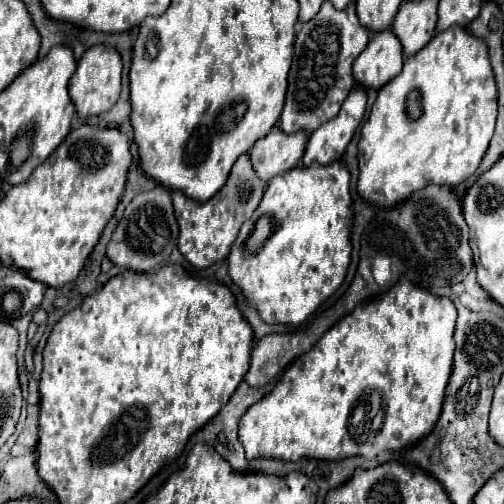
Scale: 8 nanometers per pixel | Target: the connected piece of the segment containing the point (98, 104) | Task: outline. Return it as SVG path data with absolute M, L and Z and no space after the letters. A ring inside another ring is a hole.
M92 46L84 52L84 56L78 60L74 76L70 78L70 96L76 106L76 114L80 118L100 116L116 104L120 96L120 72L122 72L122 58L116 50L106 46Z

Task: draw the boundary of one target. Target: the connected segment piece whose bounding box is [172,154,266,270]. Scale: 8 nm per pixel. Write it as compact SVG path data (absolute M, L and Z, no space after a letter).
M242 154L238 162L234 162L234 168L230 170L230 176L226 184L216 192L208 202L192 202L192 198L184 196L182 192L172 192L172 202L174 202L174 212L180 224L180 238L178 238L178 248L184 254L184 258L194 266L194 268L208 268L220 260L226 260L230 252L230 244L236 240L240 226L244 220L252 216L256 206L262 200L266 184L258 180L248 154Z

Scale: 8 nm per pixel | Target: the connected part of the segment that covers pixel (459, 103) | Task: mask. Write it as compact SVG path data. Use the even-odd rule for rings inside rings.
M448 28L446 32L440 32L434 36L434 40L430 40L430 44L426 44L426 48L422 48L418 54L410 56L404 62L402 72L390 80L390 84L382 86L378 90L378 98L370 110L368 120L362 126L362 140L358 142L358 168L360 168L360 178L358 178L358 194L368 202L368 204L376 204L382 208L392 208L398 206L402 202L406 202L414 192L422 190L428 184L440 184L440 186L458 186L462 184L466 178L470 178L480 162L482 156L486 154L492 134L494 134L494 124L496 124L496 114L498 114L498 92L496 92L496 84L494 84L494 74L490 68L490 58L486 54L486 42L474 34L470 34L464 28Z

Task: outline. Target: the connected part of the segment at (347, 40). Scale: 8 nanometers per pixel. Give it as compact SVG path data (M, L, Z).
M324 2L320 12L306 24L302 24L300 32L296 34L296 42L294 42L294 60L292 60L292 68L288 74L288 90L286 90L286 104L280 116L280 130L286 134L294 134L294 132L314 132L318 126L322 126L324 122L328 122L330 118L334 118L342 106L342 102L346 100L346 96L350 94L352 86L354 86L354 78L352 78L352 62L358 58L358 54L366 48L370 40L370 32L366 32L366 28L362 28L356 8L354 4L350 4L344 10L336 10L330 2Z

